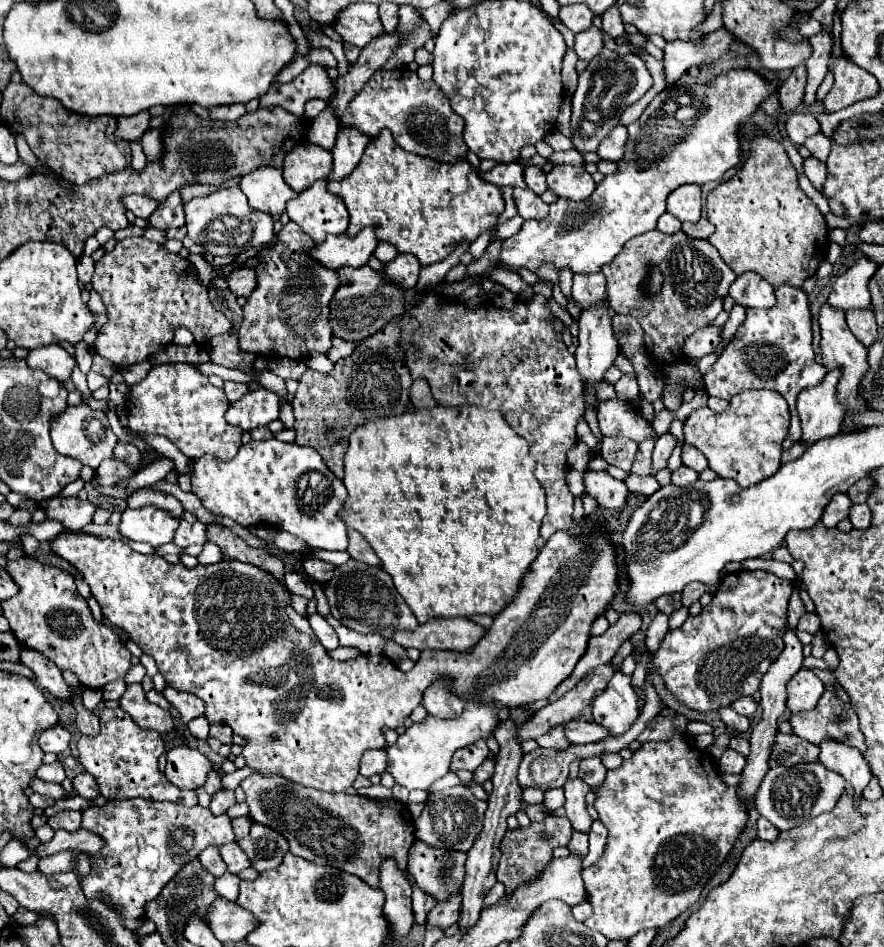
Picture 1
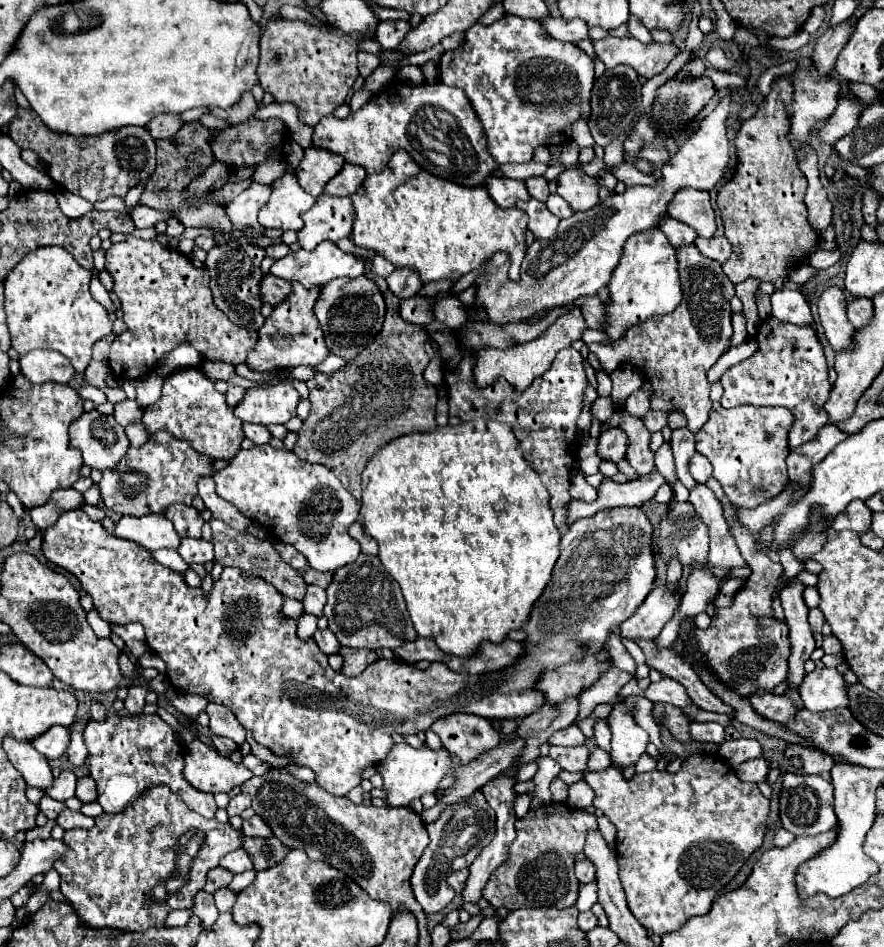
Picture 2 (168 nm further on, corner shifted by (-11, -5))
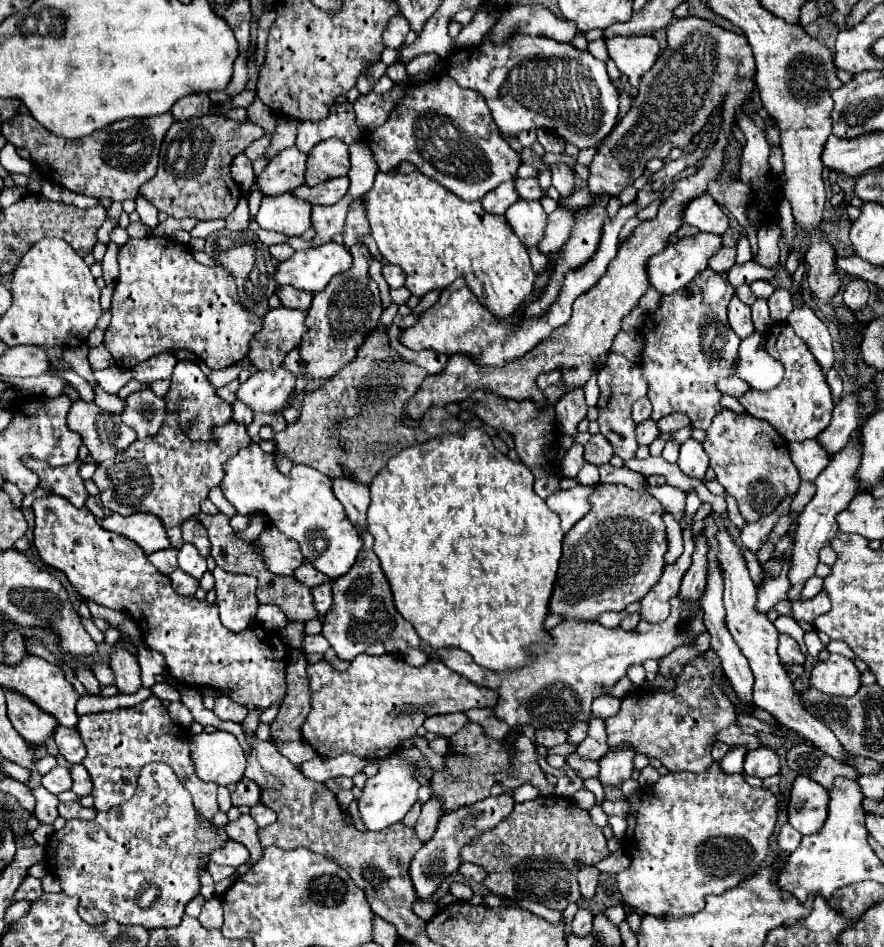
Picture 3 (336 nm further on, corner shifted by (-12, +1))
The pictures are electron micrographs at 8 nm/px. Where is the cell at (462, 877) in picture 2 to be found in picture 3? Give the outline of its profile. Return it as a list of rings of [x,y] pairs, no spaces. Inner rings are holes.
[[[462,864],[462,866],[460,866],[460,872],[462,872],[466,878],[474,880],[474,882],[484,882],[484,878],[486,878],[486,870],[482,870],[482,868],[476,866],[476,864]]]

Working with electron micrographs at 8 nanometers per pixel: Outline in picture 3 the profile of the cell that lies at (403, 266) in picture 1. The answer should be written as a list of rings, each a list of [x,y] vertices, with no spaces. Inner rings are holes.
[[[384,264],[382,274],[384,274],[384,280],[388,282],[390,288],[402,288],[404,286],[404,272],[398,266]]]

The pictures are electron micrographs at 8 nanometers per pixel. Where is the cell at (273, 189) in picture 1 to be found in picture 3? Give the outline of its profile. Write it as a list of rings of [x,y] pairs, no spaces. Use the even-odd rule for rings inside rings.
[[[286,192],[282,196],[264,196],[254,220],[264,230],[274,230],[284,236],[302,236],[312,226],[310,210],[312,206],[308,202]]]

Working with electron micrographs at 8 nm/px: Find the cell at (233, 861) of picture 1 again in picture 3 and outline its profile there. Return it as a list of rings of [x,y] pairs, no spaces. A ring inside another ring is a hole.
[[[228,840],[226,846],[222,846],[220,850],[212,850],[212,862],[232,866],[232,868],[246,864],[248,858],[250,858],[248,850],[244,850],[244,846],[240,846],[238,842],[232,842],[232,840]]]

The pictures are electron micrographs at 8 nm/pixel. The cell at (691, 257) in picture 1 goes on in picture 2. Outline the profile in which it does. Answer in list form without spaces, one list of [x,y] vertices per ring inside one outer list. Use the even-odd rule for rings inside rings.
[[[693,244],[677,248],[677,260],[679,260],[683,300],[675,308],[675,312],[633,326],[631,330],[627,330],[627,334],[621,340],[615,340],[609,344],[589,344],[589,350],[599,358],[605,372],[613,372],[621,364],[637,366],[641,370],[641,374],[647,380],[651,380],[651,384],[653,384],[651,408],[667,410],[667,412],[681,410],[687,416],[687,428],[691,432],[697,432],[707,422],[709,410],[711,410],[709,382],[707,382],[705,374],[719,360],[719,356],[729,350],[729,338],[733,332],[729,300],[735,296],[735,284],[731,280],[727,280],[725,272],[721,270],[721,264],[717,260],[707,260],[707,256],[703,256]]]

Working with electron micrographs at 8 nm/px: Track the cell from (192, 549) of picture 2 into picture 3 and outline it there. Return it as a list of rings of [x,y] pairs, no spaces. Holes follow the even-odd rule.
[[[182,544],[178,552],[178,562],[180,570],[194,576],[196,580],[200,580],[202,574],[206,572],[206,560],[200,554],[196,554],[196,548],[192,544]]]

